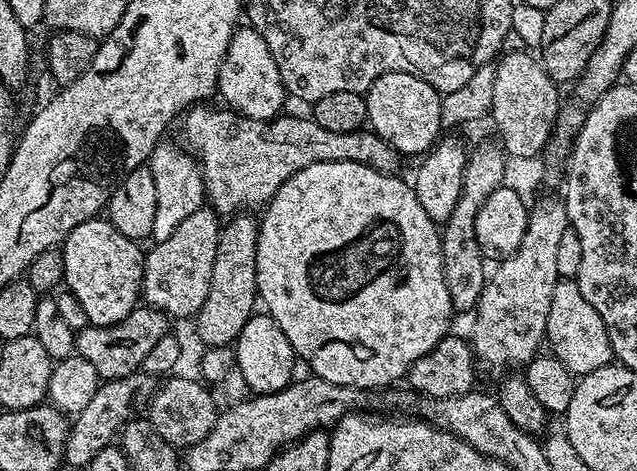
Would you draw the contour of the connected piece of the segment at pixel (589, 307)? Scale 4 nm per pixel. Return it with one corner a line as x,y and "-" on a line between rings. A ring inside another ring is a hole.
560,280
557,288
553,288
553,304
549,304
549,320
547,321
546,345
551,345
550,353
569,372
582,376
589,372
597,372
597,368
612,365
613,355
609,336
601,316
597,316
597,308
581,296
578,281

